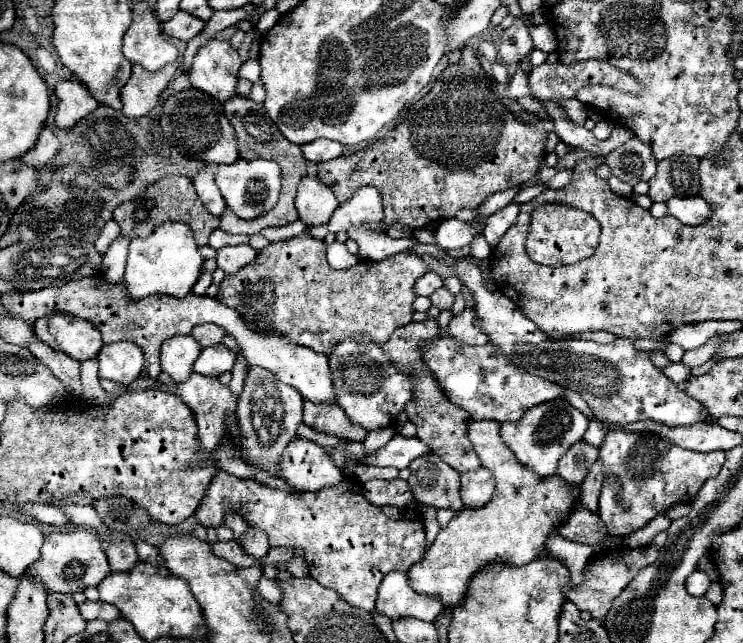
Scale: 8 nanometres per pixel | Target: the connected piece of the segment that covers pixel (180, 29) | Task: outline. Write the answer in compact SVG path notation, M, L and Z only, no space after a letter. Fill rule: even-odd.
M178 11L178 15L166 23L162 23L164 35L180 41L190 41L204 29L204 21L196 19L194 15L184 15L184 11Z

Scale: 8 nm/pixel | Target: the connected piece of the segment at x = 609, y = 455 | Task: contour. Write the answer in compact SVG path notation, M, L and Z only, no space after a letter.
M610 431L598 449L598 461L604 471L604 485L600 493L598 515L608 527L610 535L630 535L644 529L656 515L666 513L670 505L692 501L700 487L718 475L726 461L724 451L686 451L668 447L652 435L628 435L624 431Z

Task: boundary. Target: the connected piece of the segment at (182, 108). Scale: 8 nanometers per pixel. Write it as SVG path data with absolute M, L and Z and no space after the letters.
M194 87L170 95L160 113L160 127L164 131L166 141L180 151L180 155L204 163L224 163L232 165L238 159L238 149L236 149L236 133L230 121L224 115L222 105L212 99L208 93L198 91Z

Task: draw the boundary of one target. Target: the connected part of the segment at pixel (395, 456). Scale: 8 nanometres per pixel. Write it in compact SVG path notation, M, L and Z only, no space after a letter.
M394 435L384 447L380 447L374 453L366 453L366 457L360 461L364 465L374 465L374 467L396 467L396 469L406 469L410 461L414 461L420 455L430 453L428 445L416 437L402 437Z

